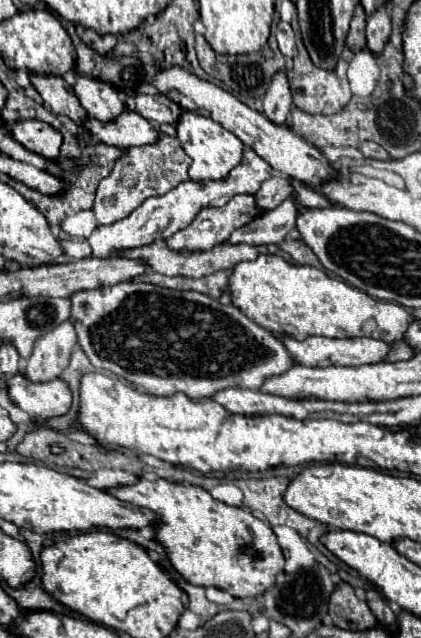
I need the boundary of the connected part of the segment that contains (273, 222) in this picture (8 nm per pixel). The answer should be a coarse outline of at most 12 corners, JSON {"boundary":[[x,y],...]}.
{"boundary":[[295,194],[237,228],[229,244],[279,244],[295,230]]}

